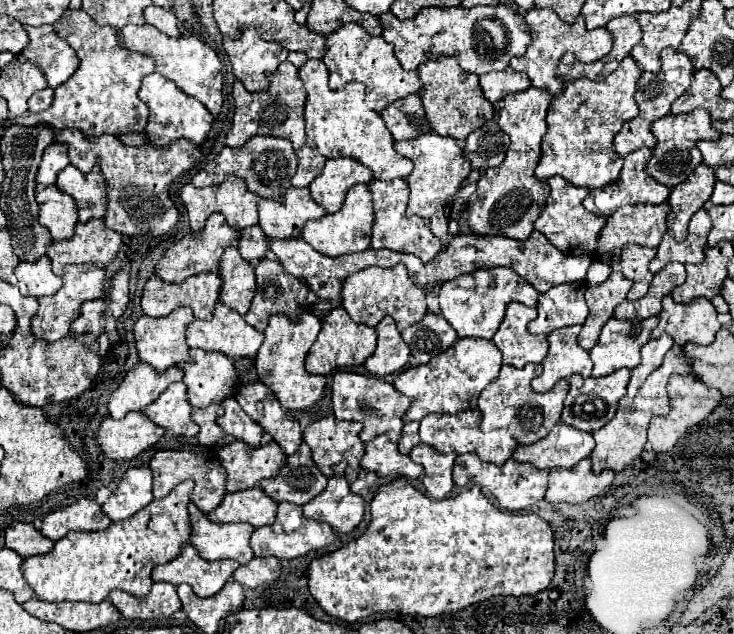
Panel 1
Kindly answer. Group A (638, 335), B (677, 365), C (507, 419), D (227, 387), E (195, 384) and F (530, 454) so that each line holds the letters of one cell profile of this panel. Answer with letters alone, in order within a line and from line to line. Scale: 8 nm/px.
A
B
C
D E
F

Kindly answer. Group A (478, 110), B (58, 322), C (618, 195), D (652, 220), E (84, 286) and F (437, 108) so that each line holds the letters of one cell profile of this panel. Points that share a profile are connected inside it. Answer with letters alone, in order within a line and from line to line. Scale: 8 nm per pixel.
A F
B E
C
D

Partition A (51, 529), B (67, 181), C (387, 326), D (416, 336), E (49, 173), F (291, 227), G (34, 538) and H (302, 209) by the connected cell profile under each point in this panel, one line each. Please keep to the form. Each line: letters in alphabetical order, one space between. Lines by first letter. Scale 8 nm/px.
A
B
C
D
E
F H
G

